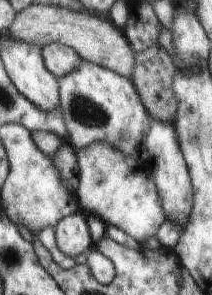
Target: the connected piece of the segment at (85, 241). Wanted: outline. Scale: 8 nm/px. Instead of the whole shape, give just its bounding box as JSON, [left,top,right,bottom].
[53,211,93,257]

